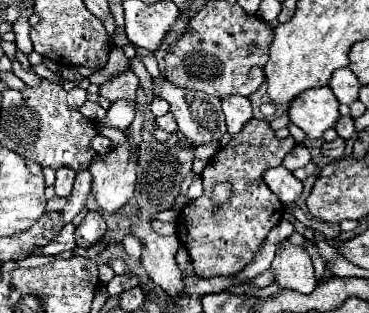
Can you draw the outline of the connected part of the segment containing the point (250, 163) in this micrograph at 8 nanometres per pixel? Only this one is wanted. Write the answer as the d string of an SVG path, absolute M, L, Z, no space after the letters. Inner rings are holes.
M249 120L243 130L231 138L209 162L201 174L205 192L201 198L191 200L177 218L177 238L187 248L191 264L197 276L235 276L257 254L265 242L269 230L277 226L285 214L285 206L263 182L263 172L279 166L287 152L295 146L295 140L287 136L279 140L267 120ZM219 182L231 184L231 198L225 204L213 204L211 192Z

